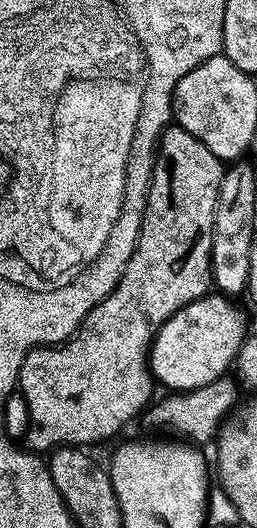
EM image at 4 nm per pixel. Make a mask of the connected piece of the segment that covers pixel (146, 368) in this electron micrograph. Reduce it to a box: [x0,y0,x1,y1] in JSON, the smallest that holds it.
[18,127,224,455]

